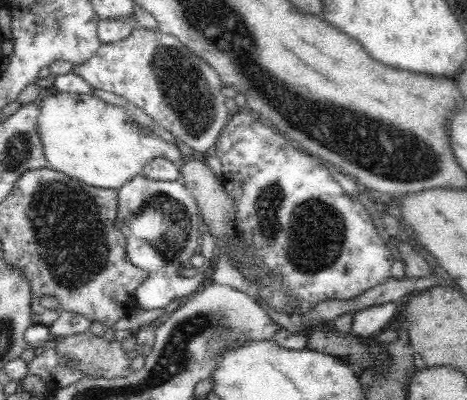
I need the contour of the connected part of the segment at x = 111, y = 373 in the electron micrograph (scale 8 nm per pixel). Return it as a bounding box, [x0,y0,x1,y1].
[55,329,131,378]

